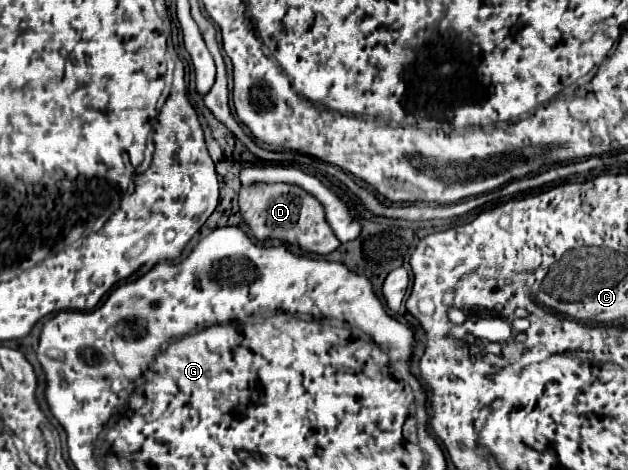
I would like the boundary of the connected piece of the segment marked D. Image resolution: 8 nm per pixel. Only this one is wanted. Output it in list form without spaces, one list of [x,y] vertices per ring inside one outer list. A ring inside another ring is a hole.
[[[290,183],[242,185],[240,213],[248,223],[248,227],[252,229],[254,237],[260,241],[280,239],[290,243],[292,247],[300,247],[302,251],[316,253],[316,255],[328,255],[340,247],[340,241],[336,239],[334,231],[328,227],[322,203],[318,203],[314,195],[306,193],[298,185],[290,185]]]

